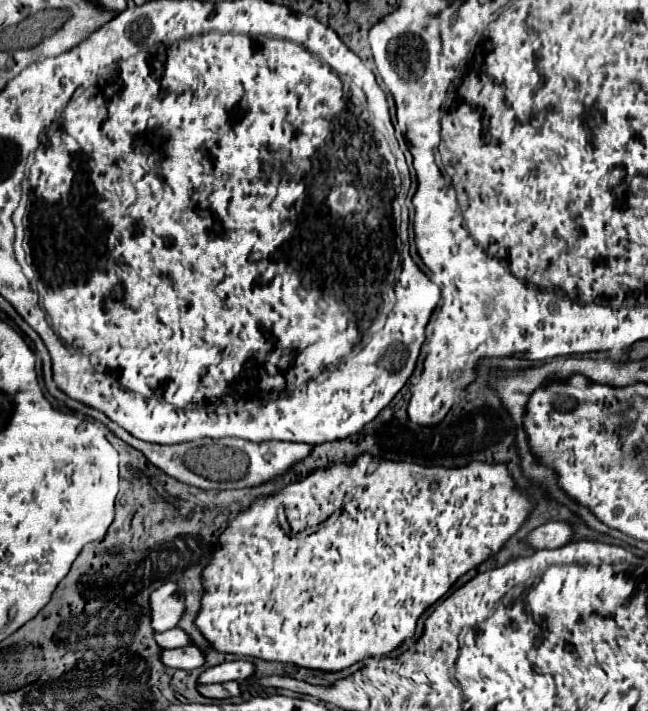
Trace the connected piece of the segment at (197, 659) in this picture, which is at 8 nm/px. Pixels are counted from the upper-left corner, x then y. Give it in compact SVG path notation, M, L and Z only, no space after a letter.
M198 645L166 649L162 651L162 663L176 669L196 669L206 663L206 653Z

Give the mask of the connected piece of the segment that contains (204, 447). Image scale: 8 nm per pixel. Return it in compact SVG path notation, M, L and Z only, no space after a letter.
M58 391L56 399L66 403L66 407L74 411L80 411L86 417L92 417L104 423L116 437L120 437L134 449L142 451L146 459L152 465L160 467L164 473L172 475L174 479L182 483L188 483L200 489L246 489L246 487L264 485L266 481L272 481L276 475L284 475L298 461L304 461L314 449L314 445L306 445L306 443L288 443L288 441L252 443L252 441L242 441L242 439L200 439L200 441L178 443L178 445L154 445L154 443L146 443L146 441L132 437L128 431L124 431L116 423L112 423L108 417L104 417L104 413L66 397L62 391Z

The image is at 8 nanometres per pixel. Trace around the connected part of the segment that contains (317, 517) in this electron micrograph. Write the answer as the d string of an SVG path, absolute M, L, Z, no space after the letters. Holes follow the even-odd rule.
M362 455L356 459L354 465L332 465L330 469L314 471L301 479L300 483L294 483L276 495L254 501L250 509L242 511L230 523L230 527L220 535L222 549L214 553L214 557L210 559L208 567L202 573L206 593L202 597L202 609L196 617L196 625L202 631L202 635L218 651L224 651L224 653L234 653L238 657L246 655L246 657L266 659L266 661L294 663L300 667L322 669L322 671L346 669L366 657L386 655L394 651L396 647L400 647L400 643L414 633L416 621L424 613L424 609L430 607L434 601L438 601L454 585L454 581L460 575L480 565L488 555L500 551L502 545L520 529L530 509L532 509L532 501L524 493L518 493L514 489L514 483L506 471L506 465L488 465L488 463L474 461L460 469L444 469L444 467L422 467L422 465L400 463L400 461L384 461L370 455ZM284 509L286 523L280 523L278 511L284 511Z

